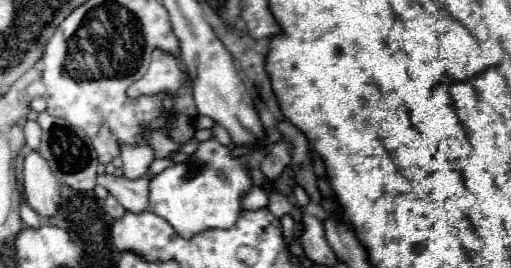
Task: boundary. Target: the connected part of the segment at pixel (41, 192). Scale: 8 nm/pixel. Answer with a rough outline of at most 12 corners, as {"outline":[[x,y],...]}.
{"outline":[[38,152],[24,158],[30,208],[52,218],[60,206],[60,182]]}

